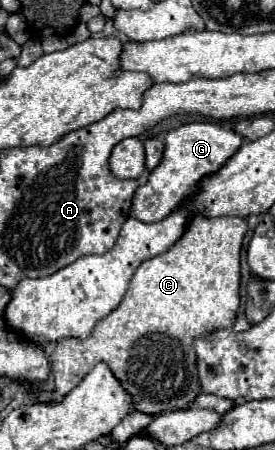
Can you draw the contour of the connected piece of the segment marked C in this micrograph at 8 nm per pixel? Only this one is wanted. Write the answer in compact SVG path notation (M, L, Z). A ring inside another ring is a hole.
M193 217L185 235L167 253L161 253L139 265L121 305L95 325L91 337L69 337L57 343L51 355L57 395L67 395L99 361L103 361L109 365L121 387L131 395L131 403L137 411L147 415L159 415L189 409L189 405L201 393L201 383L197 375L197 353L193 349L193 341L197 337L211 335L217 329L229 329L235 323L235 315L239 309L241 277L239 253L245 231L247 223L239 217Z

